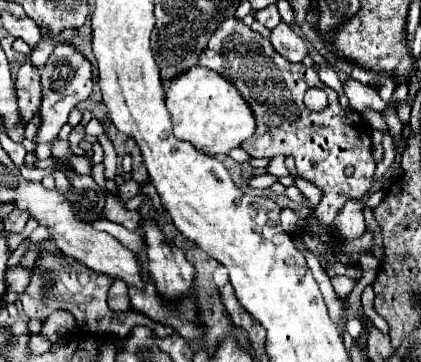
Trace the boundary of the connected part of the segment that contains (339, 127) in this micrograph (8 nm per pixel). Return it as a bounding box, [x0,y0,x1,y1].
[199,18,375,226]

